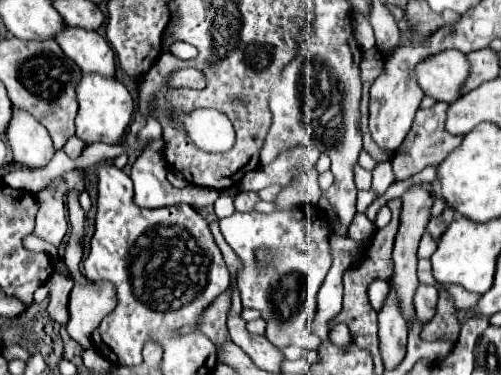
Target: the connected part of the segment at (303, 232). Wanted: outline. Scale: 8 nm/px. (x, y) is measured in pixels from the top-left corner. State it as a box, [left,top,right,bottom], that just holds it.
[219,207,331,349]

